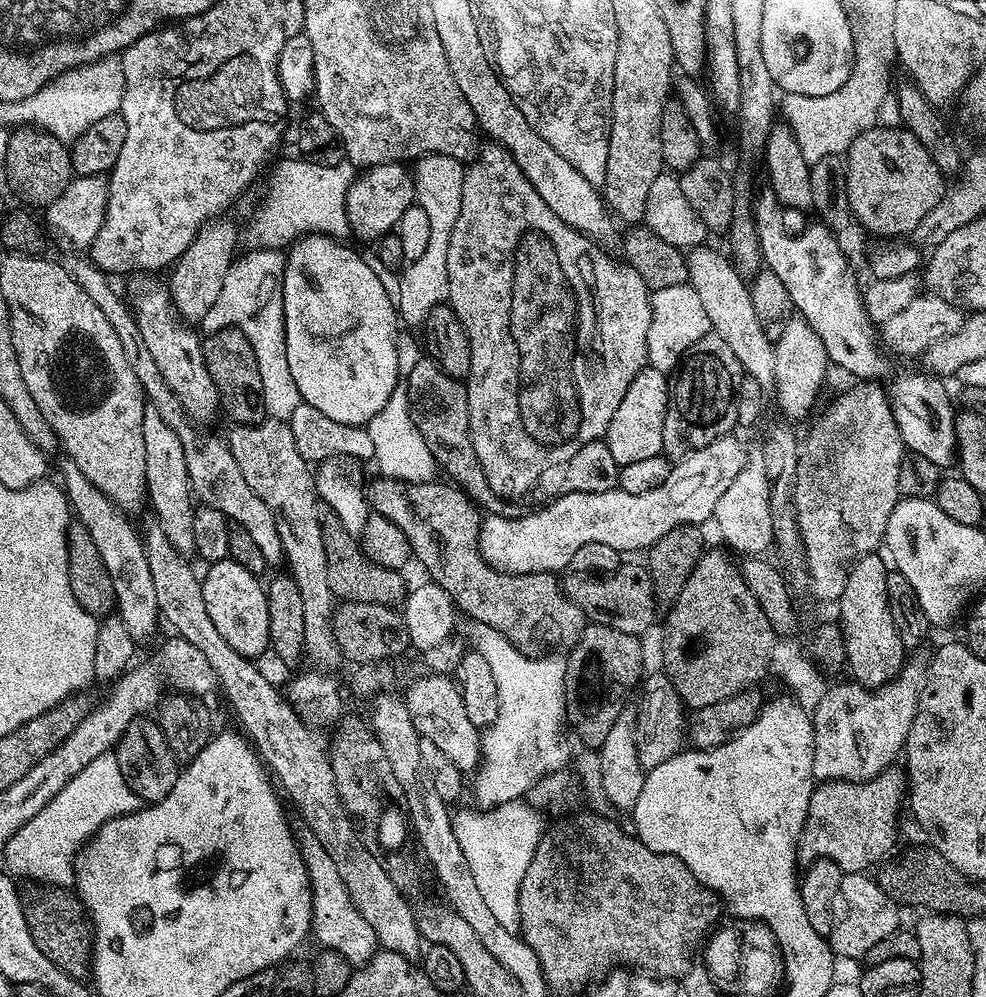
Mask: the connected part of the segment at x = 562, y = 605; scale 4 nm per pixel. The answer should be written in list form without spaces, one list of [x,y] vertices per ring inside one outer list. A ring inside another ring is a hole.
[[[376,478],[370,488],[370,508],[375,515],[390,518],[412,547],[415,563],[420,563],[428,571],[427,579],[440,584],[446,594],[456,603],[457,609],[469,617],[469,621],[485,624],[498,630],[515,648],[529,654],[548,654],[553,650],[571,650],[576,647],[584,633],[586,621],[582,610],[564,593],[561,581],[550,572],[531,572],[514,574],[500,572],[491,568],[480,553],[481,509],[473,504],[472,499],[451,482],[440,484],[436,480],[427,480],[424,484],[405,484],[402,480]]]

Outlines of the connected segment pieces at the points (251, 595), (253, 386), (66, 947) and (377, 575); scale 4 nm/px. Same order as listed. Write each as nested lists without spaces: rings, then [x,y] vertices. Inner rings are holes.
[[[230,559],[209,564],[206,571],[208,573],[203,573],[200,581],[202,602],[206,602],[206,610],[214,621],[218,634],[222,634],[230,647],[243,656],[257,658],[264,651],[267,653],[270,648],[270,614],[268,594],[262,580],[260,584],[261,577]]]
[[[223,328],[217,332],[209,332],[203,337],[206,370],[210,370],[210,378],[214,378],[214,386],[220,395],[219,407],[232,419],[233,425],[261,424],[266,419],[264,399],[262,398],[262,374],[258,374],[258,358],[254,358],[254,346],[250,346],[250,338],[237,328]]]
[[[45,887],[32,901],[27,901],[24,917],[38,950],[42,950],[42,954],[66,975],[83,981],[88,967],[94,964],[94,924],[86,915],[81,897],[68,888]]]
[[[328,514],[322,520],[322,546],[326,546],[326,575],[330,581],[330,590],[337,601],[353,600],[381,604],[387,608],[403,605],[410,591],[410,583],[403,571],[378,566],[364,553],[363,547],[338,522],[338,518]]]

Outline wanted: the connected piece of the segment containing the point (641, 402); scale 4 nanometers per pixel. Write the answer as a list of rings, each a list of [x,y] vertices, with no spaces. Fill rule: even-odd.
[[[651,366],[644,367],[638,378],[630,382],[630,390],[626,390],[618,410],[614,410],[614,418],[610,418],[608,423],[606,442],[616,464],[623,466],[663,453],[662,426],[668,409],[668,382],[669,377],[665,373]]]

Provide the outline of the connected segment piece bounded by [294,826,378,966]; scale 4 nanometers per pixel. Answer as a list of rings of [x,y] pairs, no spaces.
[[[300,826],[294,832],[296,842],[300,845],[300,853],[302,854],[302,862],[306,862],[306,874],[310,878],[310,890],[312,891],[312,930],[311,935],[316,936],[316,940],[320,943],[321,949],[329,948],[338,954],[342,954],[342,958],[346,958],[346,962],[353,966],[363,966],[378,951],[378,941],[374,932],[374,926],[370,926],[370,922],[366,922],[366,918],[362,916],[358,910],[358,906],[354,904],[354,898],[350,898],[350,890],[346,890],[346,882],[342,882],[342,874],[338,874],[338,866],[334,866],[330,854],[326,854],[322,842],[318,842],[318,838],[306,826]]]

